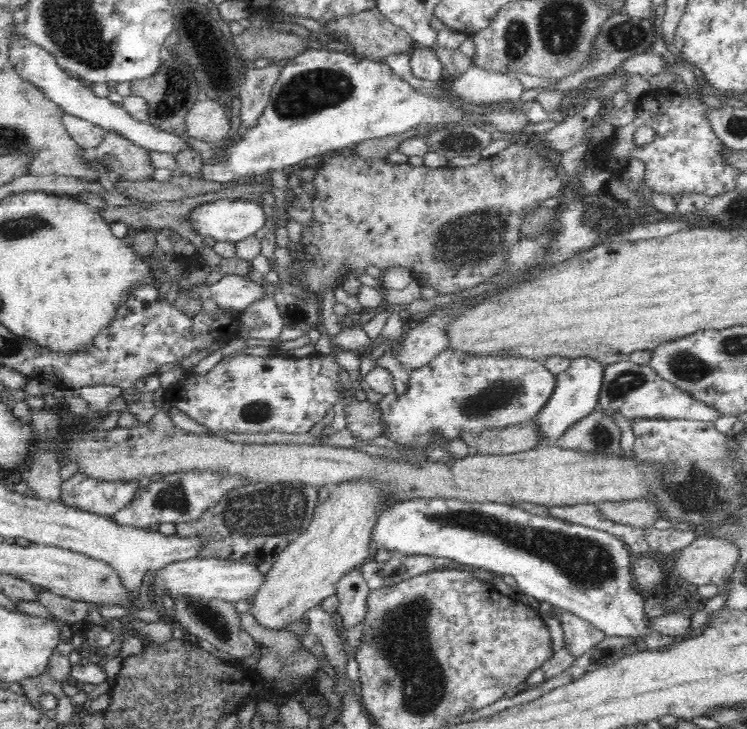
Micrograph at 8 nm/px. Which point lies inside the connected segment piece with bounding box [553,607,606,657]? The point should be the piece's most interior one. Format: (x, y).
(580, 636)

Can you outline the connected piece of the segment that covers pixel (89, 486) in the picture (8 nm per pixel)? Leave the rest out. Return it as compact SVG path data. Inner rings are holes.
M77 471L60 485L59 499L86 512L113 515L134 500L138 488L138 479L100 480Z

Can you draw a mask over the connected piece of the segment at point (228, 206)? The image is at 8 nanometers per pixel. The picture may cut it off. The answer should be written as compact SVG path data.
M240 198L202 204L190 219L200 235L233 243L254 236L266 226L263 206Z

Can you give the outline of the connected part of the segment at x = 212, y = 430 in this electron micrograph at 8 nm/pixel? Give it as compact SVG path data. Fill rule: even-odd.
M335 352L326 356L312 354L304 358L288 356L252 356L252 354L238 354L238 356L224 357L212 370L206 374L194 374L191 370L184 373L181 380L169 388L160 391L160 402L172 404L180 412L192 418L207 428L209 434L228 433L306 433L316 423L335 408L340 386L341 367L335 360Z

